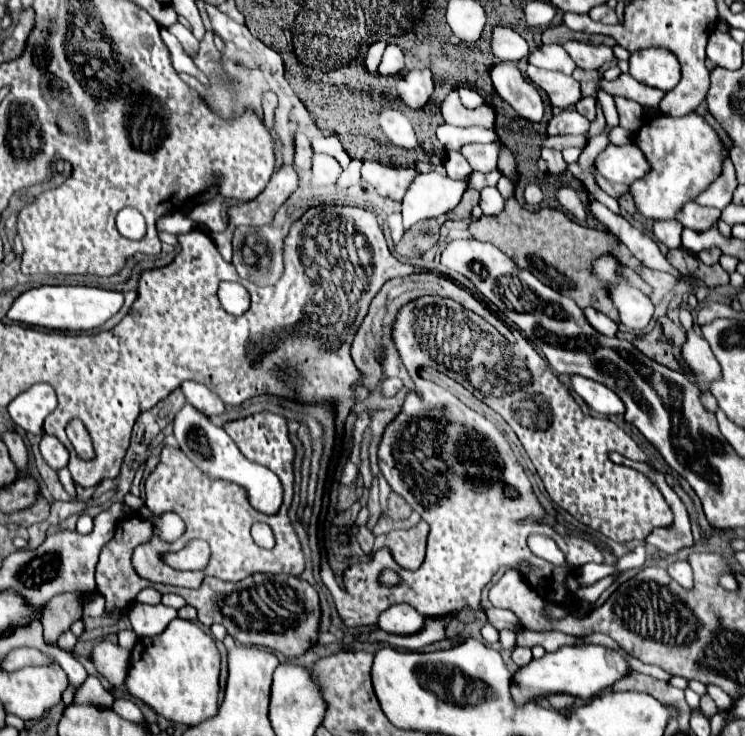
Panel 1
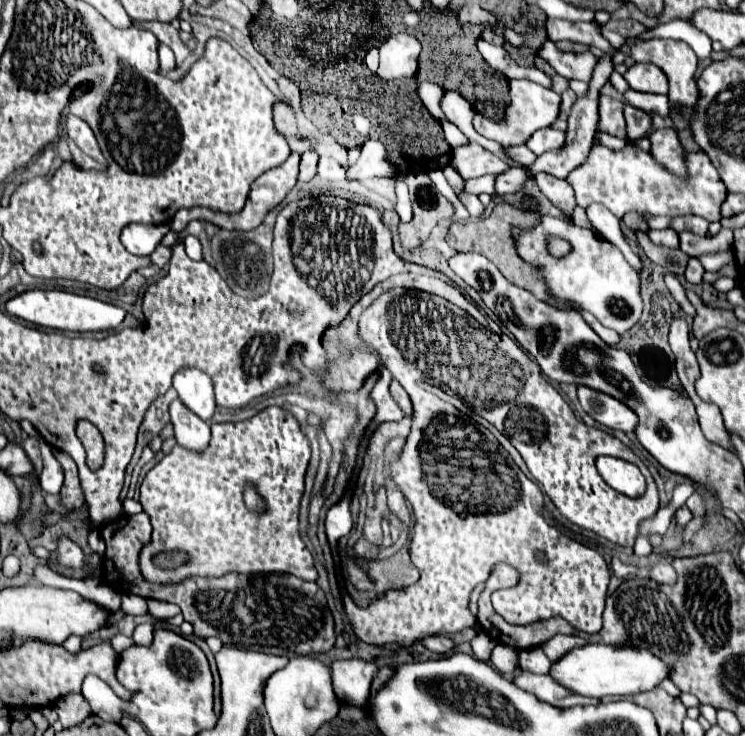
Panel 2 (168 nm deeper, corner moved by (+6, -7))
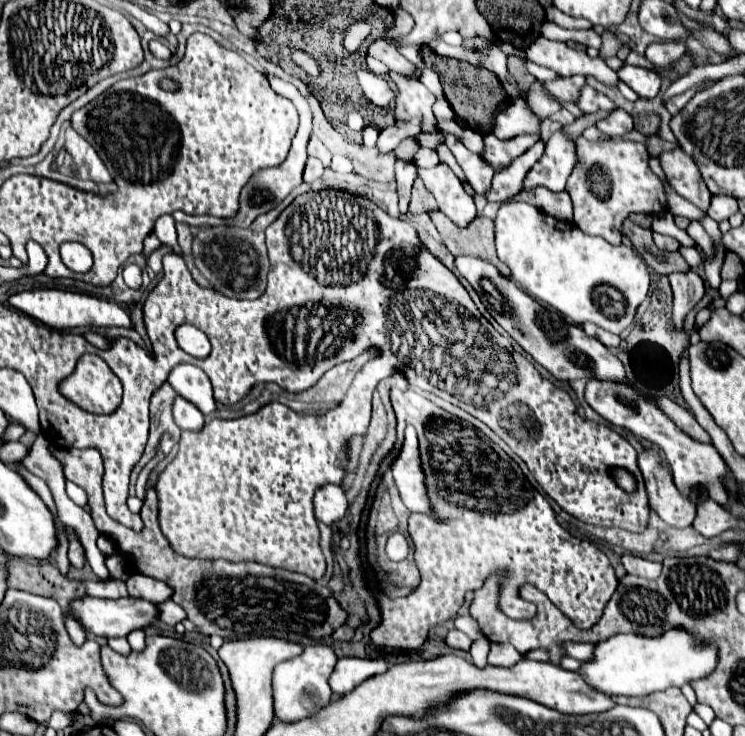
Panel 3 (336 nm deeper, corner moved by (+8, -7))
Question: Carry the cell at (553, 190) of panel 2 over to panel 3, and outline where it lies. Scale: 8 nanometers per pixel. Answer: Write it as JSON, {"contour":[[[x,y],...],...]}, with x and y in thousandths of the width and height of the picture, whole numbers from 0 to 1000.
{"contour":[[[732,253],[718,255],[718,277],[737,293],[748,293],[748,299],[769,299],[769,277],[764,264],[756,261],[742,261]]]}

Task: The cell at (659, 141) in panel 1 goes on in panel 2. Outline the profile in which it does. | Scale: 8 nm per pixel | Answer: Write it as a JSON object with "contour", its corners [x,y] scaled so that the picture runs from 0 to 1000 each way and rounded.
{"contour":[[[890,174],[874,182],[874,209],[885,223],[901,231],[909,239],[922,239],[922,228],[917,220],[917,201],[909,190],[909,179]]]}

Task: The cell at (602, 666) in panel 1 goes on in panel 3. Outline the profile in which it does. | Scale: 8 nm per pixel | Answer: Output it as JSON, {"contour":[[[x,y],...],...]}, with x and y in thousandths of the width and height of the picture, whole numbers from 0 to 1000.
{"contour":[[[903,853],[885,867],[863,867],[855,861],[828,861],[801,872],[796,894],[777,908],[788,932],[823,946],[868,946],[901,932],[917,932],[925,924],[949,918],[960,908],[962,883],[954,875],[938,872],[917,853]]]}

